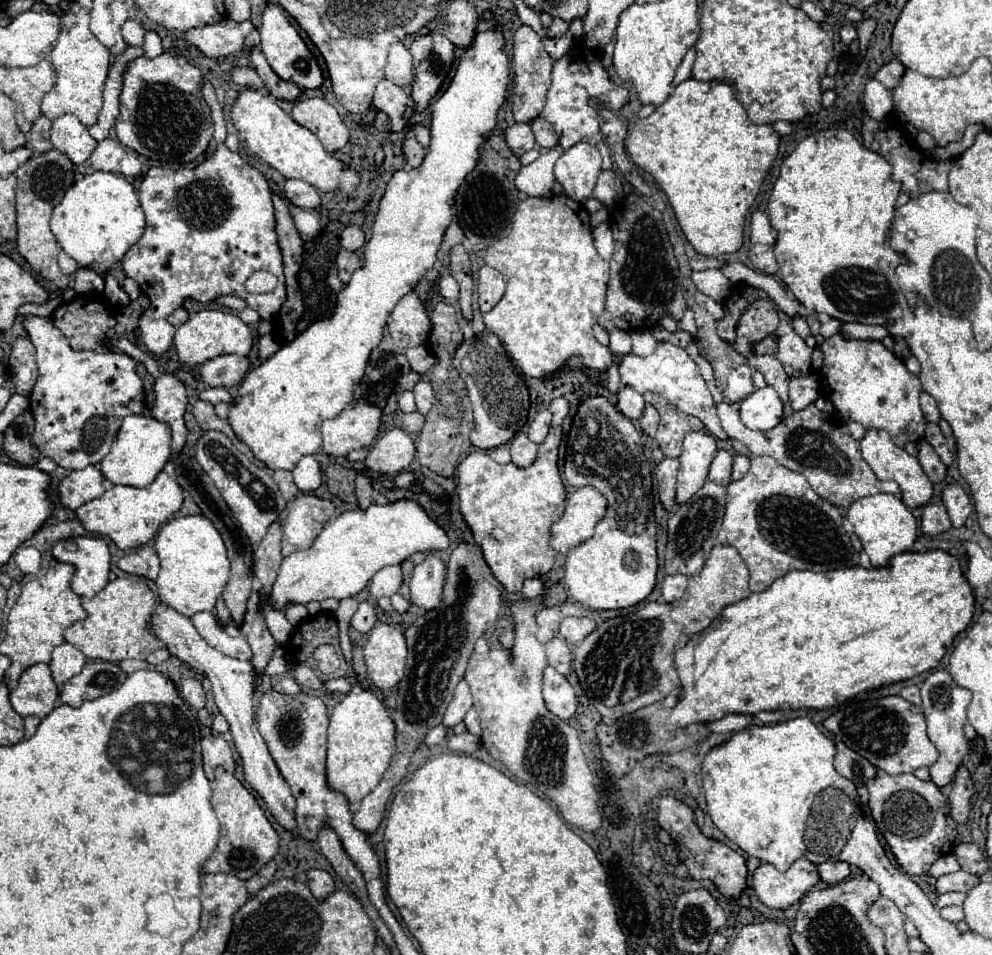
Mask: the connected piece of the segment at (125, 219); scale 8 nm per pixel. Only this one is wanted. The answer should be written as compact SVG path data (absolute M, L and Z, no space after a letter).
M93 172L75 182L63 202L53 210L51 232L67 256L81 268L105 274L109 262L121 260L125 252L143 236L145 216L133 186L111 172Z

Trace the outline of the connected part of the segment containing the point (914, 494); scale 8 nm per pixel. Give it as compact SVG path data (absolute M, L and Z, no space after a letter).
M867 430L865 438L861 440L861 452L863 452L863 460L871 466L871 470L875 472L875 476L879 480L893 480L899 484L901 488L901 502L907 508L919 508L923 504L927 504L933 496L933 484L929 482L929 478L925 476L925 472L921 470L921 464L915 456L907 454L903 448L895 446L891 436L885 430Z

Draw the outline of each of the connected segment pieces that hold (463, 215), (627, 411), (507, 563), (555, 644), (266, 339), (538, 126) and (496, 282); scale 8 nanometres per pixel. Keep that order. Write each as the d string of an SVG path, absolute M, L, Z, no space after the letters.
M501 134L489 136L487 142L479 148L477 166L459 186L455 196L455 214L463 230L469 230L483 238L497 238L503 232L503 228L507 228L509 216L511 216L509 210L515 210L515 206L523 200L523 194L515 188L515 182L513 182L519 168L521 168L521 162L509 150L503 136Z
M623 386L617 392L617 410L625 414L629 420L639 420L643 414L643 408L645 408L645 400L635 388Z
M551 428L539 446L537 460L527 468L497 464L481 450L471 452L457 468L461 514L473 530L493 576L507 592L521 592L525 580L545 576L553 568L557 552L549 544L551 526L563 516L565 508L565 486L557 466L561 438L563 428Z
M553 638L551 642L545 644L547 648L547 660L549 660L549 666L555 668L559 674L567 676L571 672L571 646L563 640L563 638Z
M265 334L265 336L259 338L259 344L257 344L257 356L259 356L259 360L265 360L265 358L273 356L279 348L281 348L281 344L279 344L271 334Z
M521 26L513 36L513 116L515 122L525 122L531 126L535 140L541 148L553 148L559 142L559 136L551 122L543 118L543 106L545 106L545 94L551 86L551 56L543 48L541 36L529 28Z
M483 266L479 270L479 278L477 278L477 296L479 296L481 312L493 310L497 306L497 302L503 298L503 294L505 294L503 276L495 268Z

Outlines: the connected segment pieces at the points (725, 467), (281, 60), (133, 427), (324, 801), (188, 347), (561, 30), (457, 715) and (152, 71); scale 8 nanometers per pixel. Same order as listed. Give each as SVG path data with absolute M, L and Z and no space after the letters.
M719 450L711 462L709 468L709 480L717 482L721 486L729 486L731 482L731 466L733 466L733 454L727 450Z
M267 4L263 12L263 26L259 28L259 34L261 34L261 52L265 54L269 66L281 80L293 82L299 88L311 88L311 90L323 86L323 72L317 64L317 58L303 42L301 34L297 32L295 22L287 18L287 12L279 4Z
M127 416L121 422L121 428L113 440L111 452L99 462L101 474L111 484L127 484L127 486L149 486L157 474L163 470L169 460L169 426L157 422L151 416Z
M277 690L263 694L257 708L259 734L263 736L269 754L279 766L283 778L291 786L297 800L295 816L299 826L299 836L303 840L315 840L321 826L333 828L337 834L353 834L351 810L343 794L327 788L325 780L325 750L327 750L327 724L329 712L325 702L309 692L297 696L287 696Z
M201 310L193 314L185 324L177 328L175 348L181 362L189 366L199 366L221 354L237 354L247 356L253 348L253 332L247 324L239 320L239 316L223 310Z
M553 18L551 26L545 28L545 34L547 34L547 38L561 38L567 30L569 30L569 24L567 24L565 20L561 20L561 18Z
M461 680L461 682L457 684L455 696L453 696L453 700L451 700L451 704L449 704L447 712L445 712L443 724L451 728L451 726L455 726L457 722L461 722L461 720L465 718L467 710L471 708L471 704L473 704L473 698L471 698L471 692L469 692L469 686L467 686L465 680Z
M163 52L153 60L145 56L135 60L125 72L115 136L123 146L161 164L187 164L201 156L213 138L213 122L201 96L199 68L175 52Z

